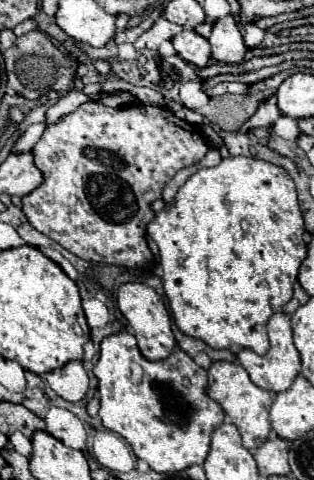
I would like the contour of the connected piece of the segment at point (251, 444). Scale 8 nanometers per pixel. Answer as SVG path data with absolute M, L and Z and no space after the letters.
M228 361L212 363L212 367L208 369L208 381L210 381L208 395L224 409L230 423L236 425L236 429L242 435L244 447L248 451L258 449L268 439L268 433L272 429L270 419L268 419L268 411L270 411L270 405L272 405L272 395L268 391L256 387L250 381L244 367L238 365L238 363L228 363Z

